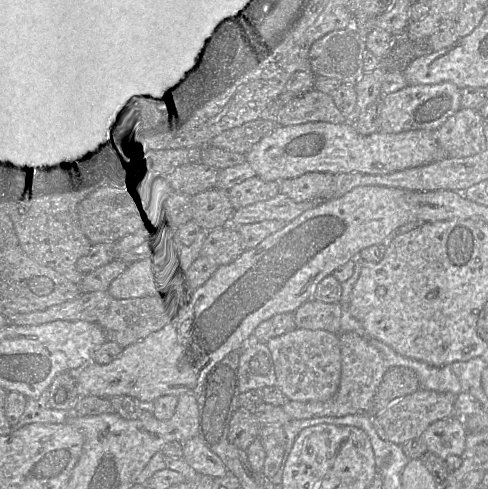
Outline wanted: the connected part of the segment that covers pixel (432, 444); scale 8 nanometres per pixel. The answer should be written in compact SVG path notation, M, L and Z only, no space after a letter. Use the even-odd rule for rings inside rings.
M454 416L431 423L419 437L428 451L445 459L448 455L463 454L467 434L463 419Z

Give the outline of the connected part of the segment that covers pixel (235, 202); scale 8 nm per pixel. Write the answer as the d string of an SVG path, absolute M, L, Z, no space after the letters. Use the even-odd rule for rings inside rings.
M257 176L249 178L228 191L234 210L269 200L280 193L280 181L266 182Z

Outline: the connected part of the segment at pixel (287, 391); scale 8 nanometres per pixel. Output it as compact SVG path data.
M295 328L267 342L275 368L276 386L288 399L321 402L336 394L342 371L339 336L340 334L321 329Z

